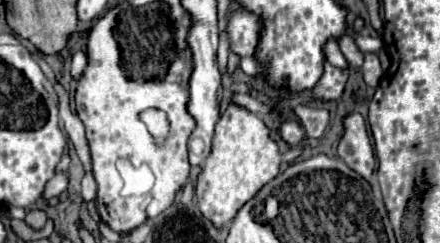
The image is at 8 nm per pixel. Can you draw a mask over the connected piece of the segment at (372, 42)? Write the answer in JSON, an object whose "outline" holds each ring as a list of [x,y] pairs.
{"outline":[[[351,34],[353,36],[353,40],[355,40],[355,44],[357,44],[357,48],[361,50],[361,52],[375,52],[375,50],[379,50],[381,48],[381,38],[365,38],[365,36],[359,36],[359,34]]]}

